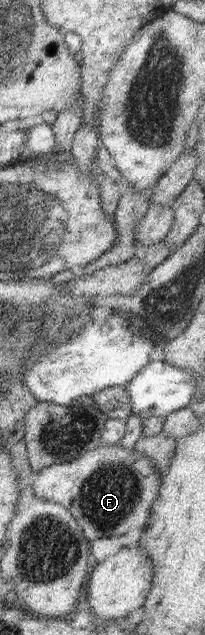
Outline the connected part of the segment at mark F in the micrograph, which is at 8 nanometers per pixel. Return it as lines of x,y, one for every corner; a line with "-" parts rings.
119,443
90,450
71,462
52,464
38,474
32,485
34,494
67,508
91,541
145,529
162,484
155,463
147,455

